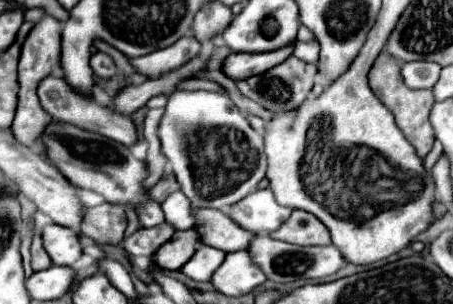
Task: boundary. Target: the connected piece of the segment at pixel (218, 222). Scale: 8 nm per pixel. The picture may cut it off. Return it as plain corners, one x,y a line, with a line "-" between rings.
193,209
195,227
199,229
201,243
223,249
227,253
247,249
247,243
255,237
255,233
239,227
231,217
223,211
215,209

